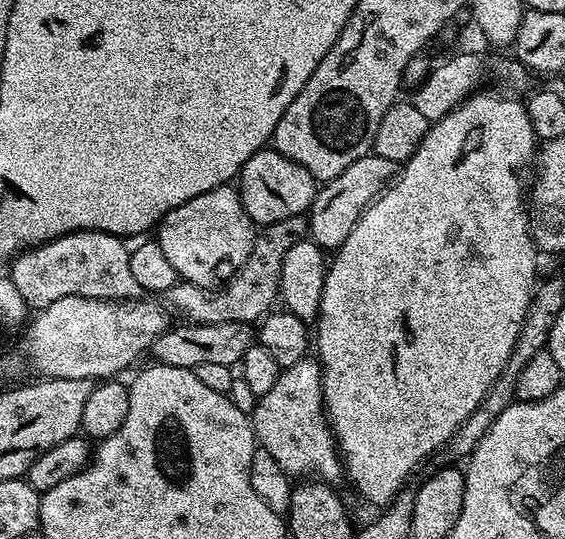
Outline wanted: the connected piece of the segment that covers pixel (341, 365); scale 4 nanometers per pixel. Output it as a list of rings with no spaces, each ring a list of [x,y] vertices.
[[[479,91],[473,93],[471,97],[467,97],[462,104],[457,105],[448,115],[444,115],[444,119],[433,122],[428,131],[428,135],[424,135],[424,143],[420,143],[420,147],[416,151],[416,155],[404,162],[400,172],[397,174],[396,180],[387,188],[385,193],[381,193],[373,203],[368,206],[362,217],[352,227],[352,235],[348,235],[348,239],[344,239],[344,243],[333,254],[332,260],[329,262],[326,278],[323,283],[323,295],[320,299],[319,311],[316,320],[316,360],[322,367],[322,404],[326,406],[326,415],[330,423],[331,429],[334,431],[334,439],[338,446],[338,452],[342,459],[345,476],[350,476],[350,481],[354,484],[354,489],[367,501],[370,505],[378,505],[377,507],[385,507],[394,500],[394,496],[402,489],[407,488],[410,476],[429,459],[433,453],[437,454],[448,443],[448,439],[452,439],[452,435],[466,422],[467,419],[476,412],[482,401],[490,393],[490,389],[496,383],[496,379],[504,371],[504,367],[508,363],[508,359],[512,355],[512,351],[518,342],[520,335],[520,327],[526,318],[526,312],[530,306],[530,298],[536,288],[536,280],[534,276],[538,273],[538,261],[534,258],[536,254],[536,246],[534,244],[534,235],[532,232],[532,221],[528,216],[527,206],[524,204],[524,189],[522,193],[522,172],[526,168],[529,170],[536,161],[536,138],[534,128],[532,127],[532,119],[528,115],[525,104],[514,97],[505,97],[502,93],[485,93]]]

